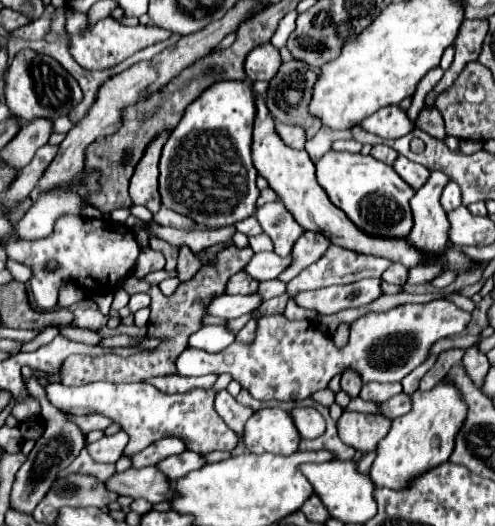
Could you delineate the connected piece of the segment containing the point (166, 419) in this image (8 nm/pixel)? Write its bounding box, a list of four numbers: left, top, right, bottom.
[46,374,238,455]

